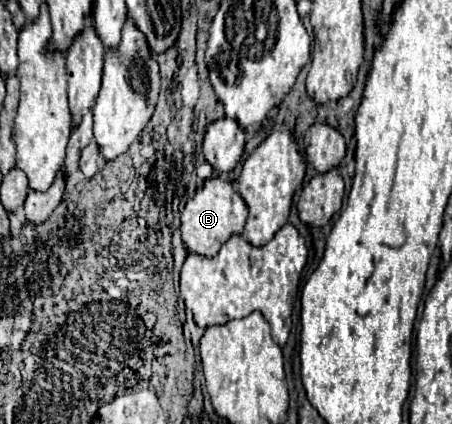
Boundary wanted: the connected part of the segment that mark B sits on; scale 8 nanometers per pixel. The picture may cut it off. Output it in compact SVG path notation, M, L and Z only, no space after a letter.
M214 177L204 183L204 187L186 203L182 211L182 243L188 253L214 257L232 235L242 235L246 217L248 207L244 199L234 191L232 183Z

